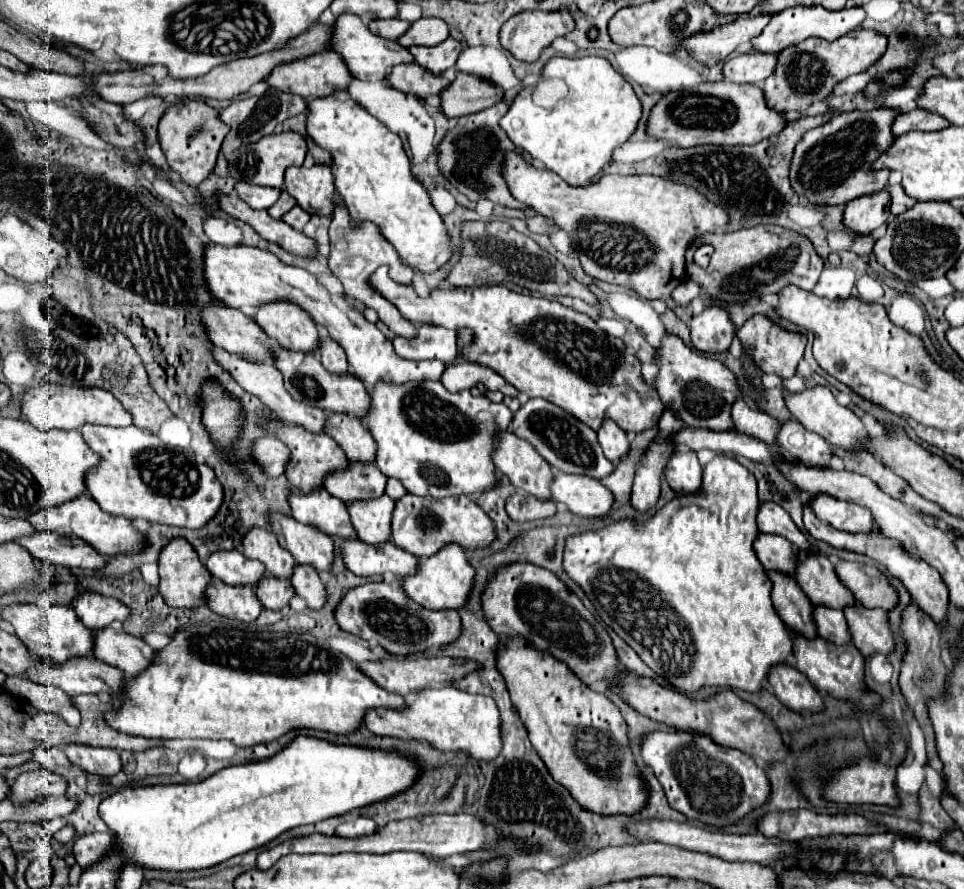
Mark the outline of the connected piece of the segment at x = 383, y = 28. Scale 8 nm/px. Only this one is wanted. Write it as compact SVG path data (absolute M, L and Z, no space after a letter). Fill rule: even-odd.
M392 18L392 20L372 20L368 24L368 28L374 34L378 34L382 38L388 38L388 40L396 40L398 36L402 36L408 30L408 26L410 26L410 22L404 22L400 18Z

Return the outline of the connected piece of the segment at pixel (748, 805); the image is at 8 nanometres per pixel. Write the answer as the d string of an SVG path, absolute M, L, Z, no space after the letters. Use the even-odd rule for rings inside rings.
M652 732L642 740L642 756L660 780L668 804L688 820L714 828L740 822L752 808L764 806L770 796L770 780L752 756L714 744L708 736L692 732Z

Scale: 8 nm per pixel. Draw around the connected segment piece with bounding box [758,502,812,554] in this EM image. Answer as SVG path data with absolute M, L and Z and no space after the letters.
M766 502L760 506L758 528L764 534L776 534L776 536L790 540L802 554L812 552L812 544L808 542L808 538L796 528L796 524L788 516L788 512L782 506L776 506L774 502Z

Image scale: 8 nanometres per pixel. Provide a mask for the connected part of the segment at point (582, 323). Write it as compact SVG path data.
M380 266L376 274L372 274L372 286L392 302L400 314L410 320L412 324L438 324L450 330L456 328L472 328L474 342L472 346L464 348L464 358L468 362L478 362L496 370L502 378L506 378L518 392L526 394L528 398L540 396L572 416L580 422L588 424L592 430L600 430L606 418L614 420L624 432L644 432L658 426L660 412L664 412L664 404L660 402L656 388L644 384L646 388L638 388L636 384L642 378L640 374L640 360L630 354L620 338L610 338L606 332L598 328L594 320L588 316L574 312L562 306L556 300L536 298L536 296L522 296L506 286L480 286L480 288L434 288L426 298L418 296L414 286L400 286L388 278L388 266Z

